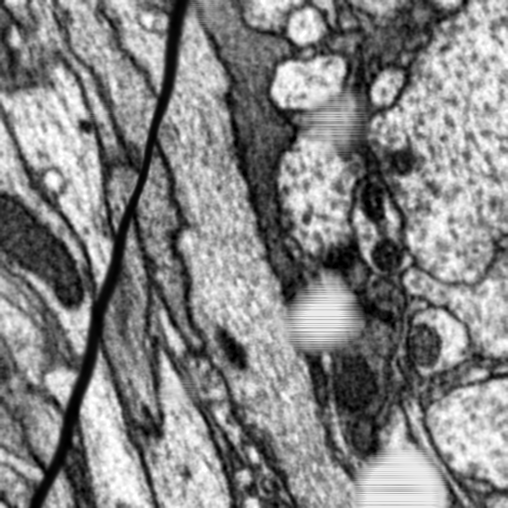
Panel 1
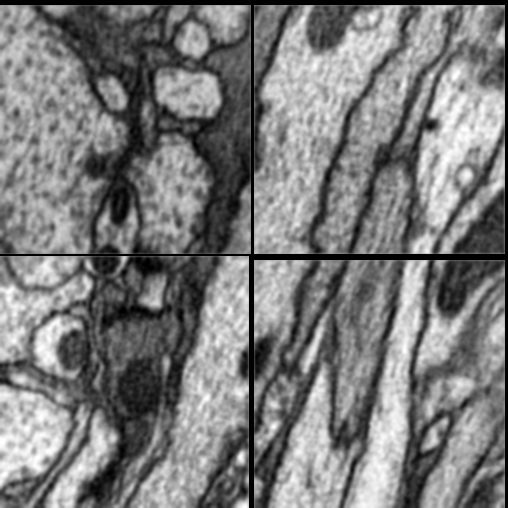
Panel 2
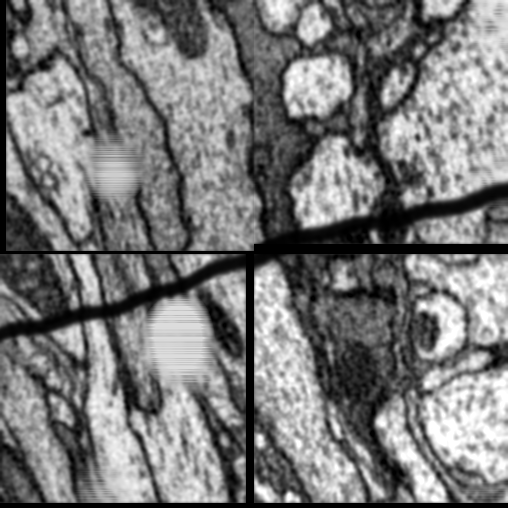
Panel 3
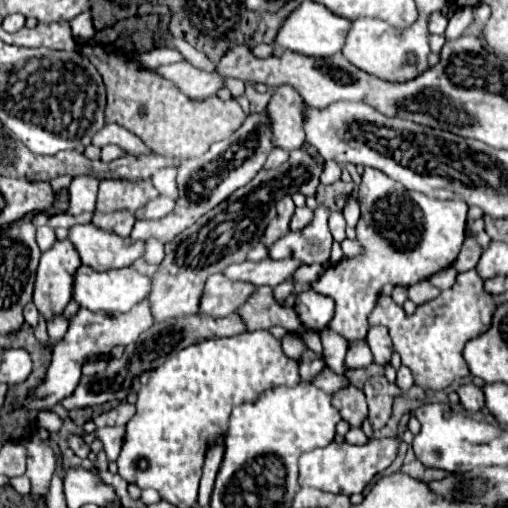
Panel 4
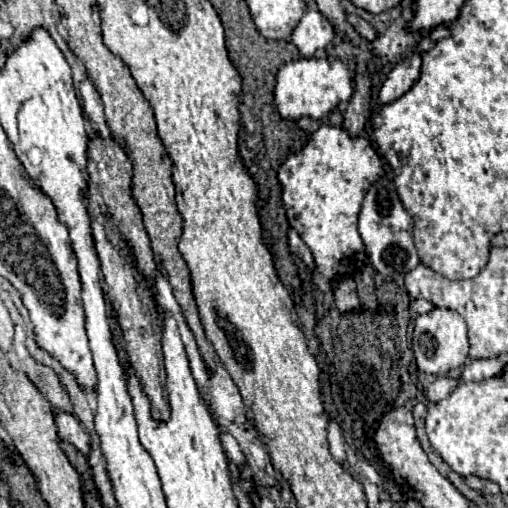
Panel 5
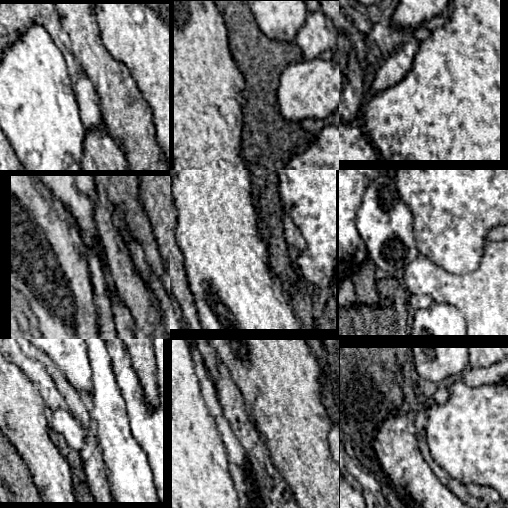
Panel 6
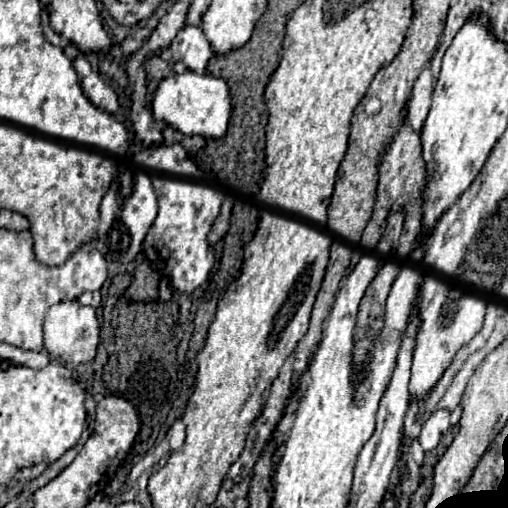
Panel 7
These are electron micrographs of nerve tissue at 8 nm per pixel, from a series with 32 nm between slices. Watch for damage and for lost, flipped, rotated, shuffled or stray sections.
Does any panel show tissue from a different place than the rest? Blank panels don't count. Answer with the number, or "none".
4

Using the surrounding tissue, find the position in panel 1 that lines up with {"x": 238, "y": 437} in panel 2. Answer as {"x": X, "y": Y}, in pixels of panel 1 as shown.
{"x": 255, "y": 435}

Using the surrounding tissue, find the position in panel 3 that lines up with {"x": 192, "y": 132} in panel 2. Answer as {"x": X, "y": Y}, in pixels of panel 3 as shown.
{"x": 314, "y": 133}

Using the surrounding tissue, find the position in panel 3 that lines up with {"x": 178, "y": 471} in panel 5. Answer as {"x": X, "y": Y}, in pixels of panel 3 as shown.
{"x": 167, "y": 458}

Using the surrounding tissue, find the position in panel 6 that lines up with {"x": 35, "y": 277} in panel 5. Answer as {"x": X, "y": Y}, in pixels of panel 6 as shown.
{"x": 45, "y": 283}

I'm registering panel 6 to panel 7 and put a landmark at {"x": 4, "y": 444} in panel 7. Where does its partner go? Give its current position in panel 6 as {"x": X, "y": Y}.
{"x": 507, "y": 461}

